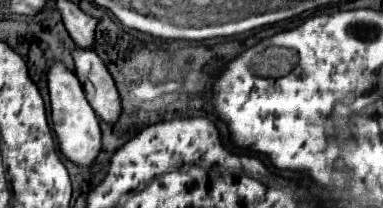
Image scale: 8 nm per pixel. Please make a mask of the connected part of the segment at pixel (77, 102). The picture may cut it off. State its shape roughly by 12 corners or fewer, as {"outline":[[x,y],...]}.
{"outline":[[62,62],[48,72],[52,128],[62,156],[90,168],[100,120]]}

